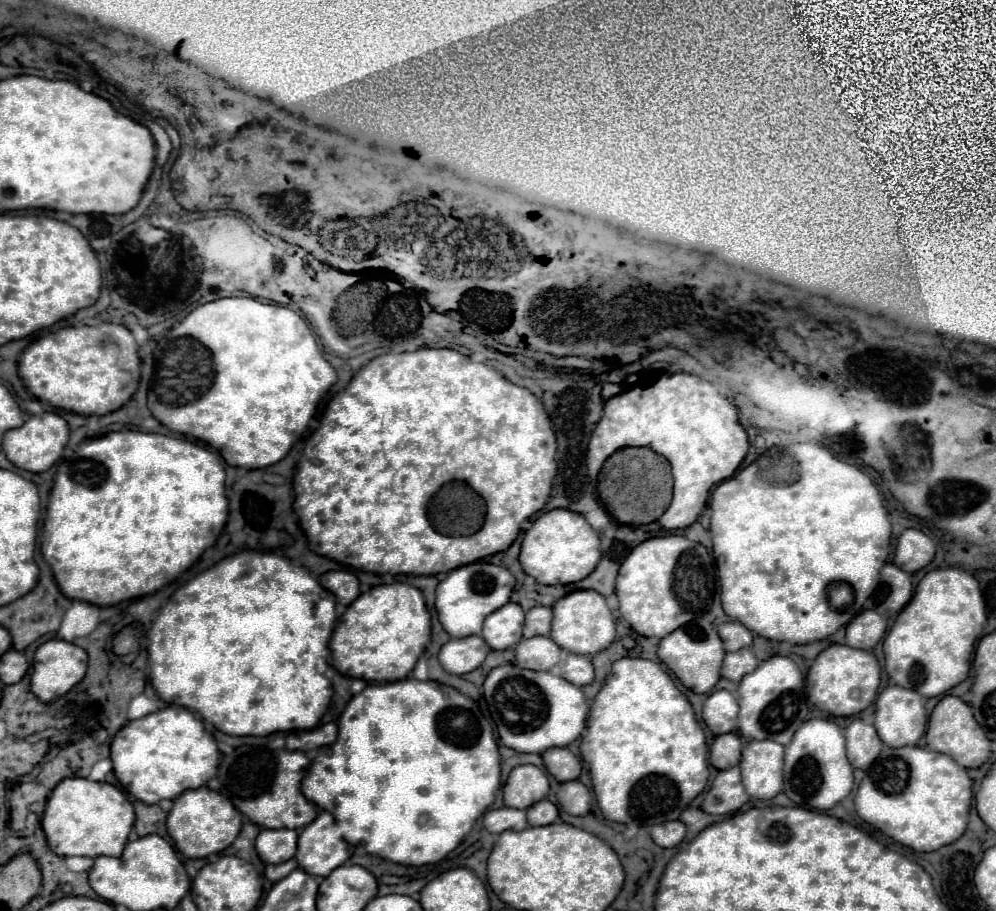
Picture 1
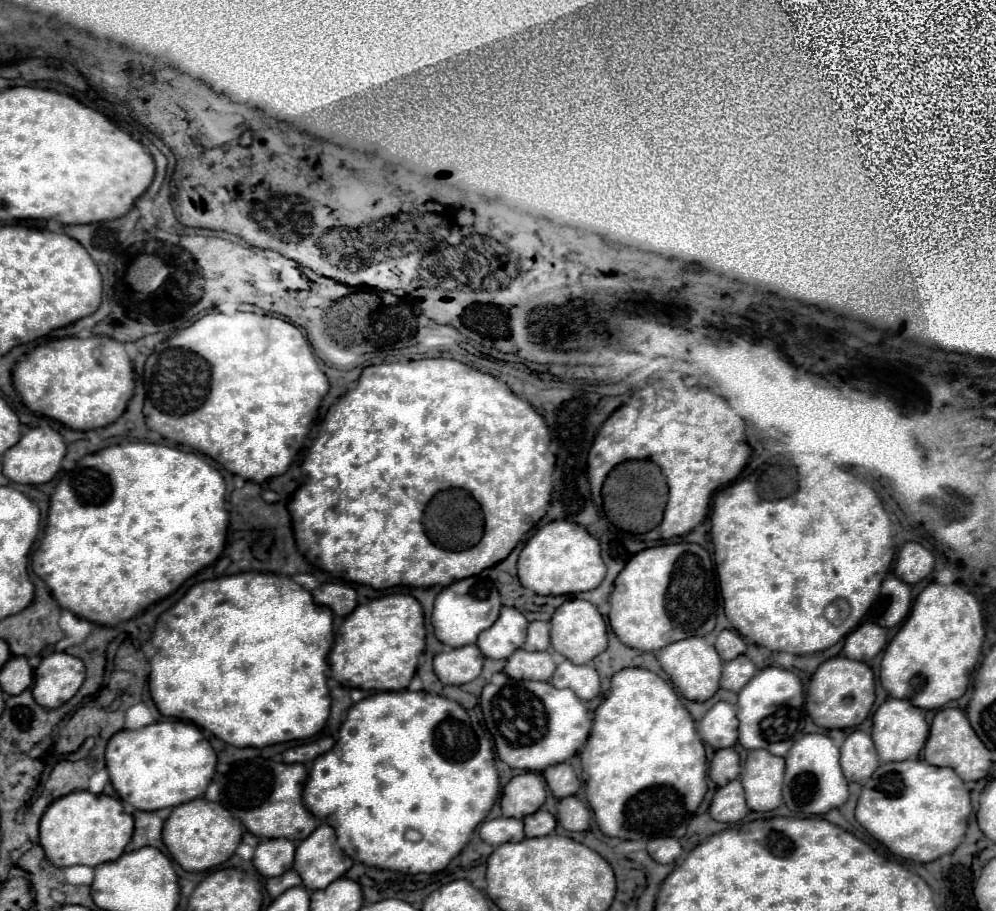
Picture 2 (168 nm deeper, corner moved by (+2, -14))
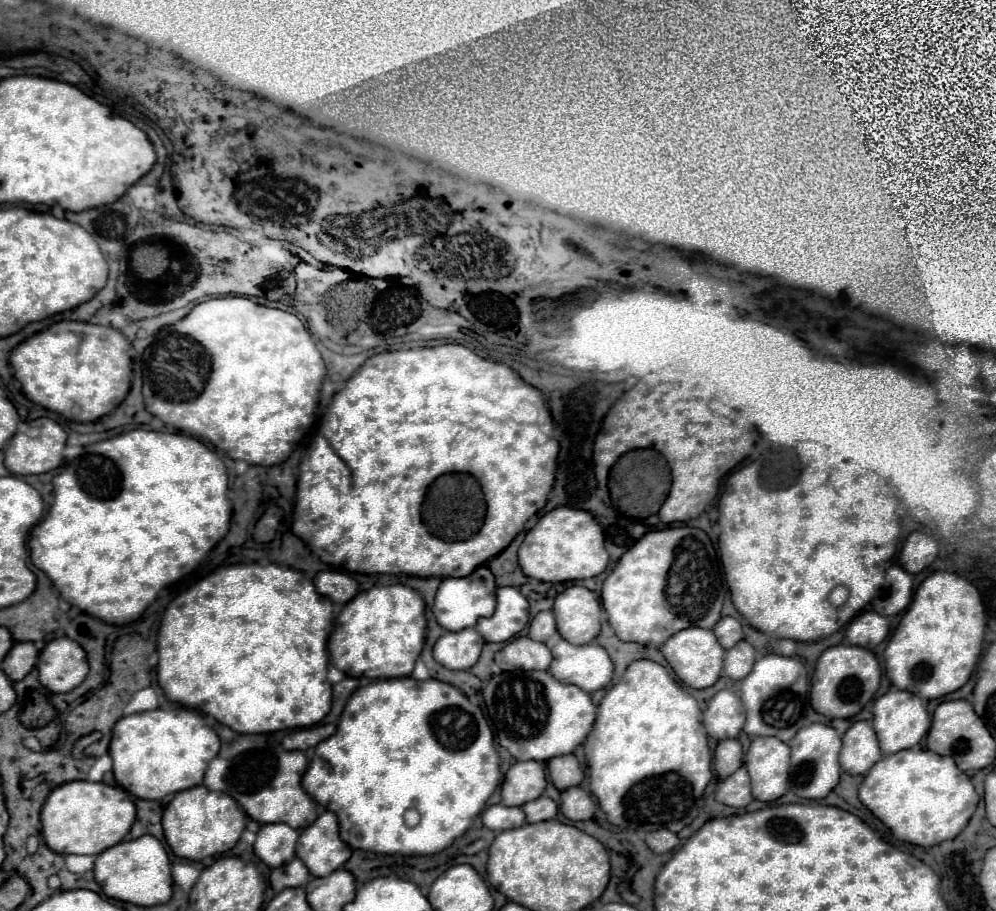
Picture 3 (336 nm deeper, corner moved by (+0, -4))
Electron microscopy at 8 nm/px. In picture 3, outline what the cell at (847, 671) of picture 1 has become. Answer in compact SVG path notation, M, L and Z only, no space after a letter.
M837 644L827 648L819 660L811 678L811 706L827 718L851 718L863 710L863 706L875 696L881 682L881 670L875 654L861 646Z

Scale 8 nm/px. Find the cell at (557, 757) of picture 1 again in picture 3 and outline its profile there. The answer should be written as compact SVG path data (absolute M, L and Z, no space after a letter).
M573 754L555 756L549 760L547 766L549 766L549 776L551 776L557 790L579 786L583 776L585 776L579 760Z

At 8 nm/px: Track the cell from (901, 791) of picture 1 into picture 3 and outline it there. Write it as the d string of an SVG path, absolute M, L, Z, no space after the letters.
M901 750L897 754L881 758L865 776L863 784L859 786L859 800L893 832L897 840L911 842L917 846L935 846L943 840L955 838L973 816L979 796L965 772L961 772L951 760L951 756L939 756L929 750Z

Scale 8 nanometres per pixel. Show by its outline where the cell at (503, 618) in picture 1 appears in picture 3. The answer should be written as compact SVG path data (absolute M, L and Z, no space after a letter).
M515 586L497 588L497 608L491 618L479 618L477 632L487 642L507 642L529 622L529 602Z

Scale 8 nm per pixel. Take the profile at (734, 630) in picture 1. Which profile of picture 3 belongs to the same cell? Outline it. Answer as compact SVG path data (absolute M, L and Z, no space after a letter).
M731 616L721 618L719 624L715 624L713 632L715 632L719 644L723 644L723 648L733 648L739 640L743 640L741 624L739 624L739 620L735 620Z

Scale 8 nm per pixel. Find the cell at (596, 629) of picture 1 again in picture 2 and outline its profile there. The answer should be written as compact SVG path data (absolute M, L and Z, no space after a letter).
M581 598L563 602L551 618L551 646L555 652L577 664L589 664L607 648L607 624L599 610Z

